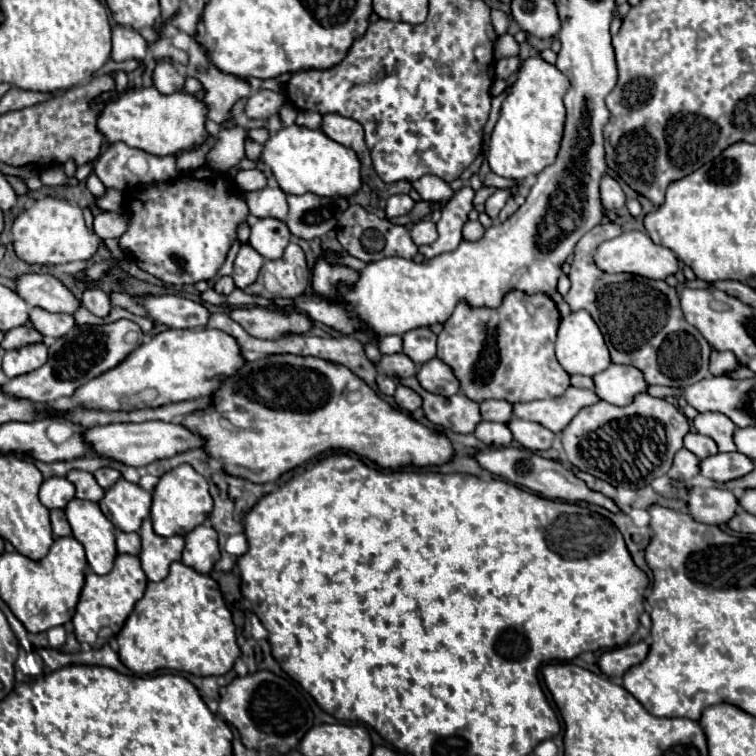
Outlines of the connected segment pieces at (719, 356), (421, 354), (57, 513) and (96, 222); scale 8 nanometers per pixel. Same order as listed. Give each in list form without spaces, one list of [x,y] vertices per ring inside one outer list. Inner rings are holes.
[[[713,351],[713,353],[711,353],[711,373],[713,373],[715,377],[725,375],[727,371],[731,371],[731,369],[735,369],[735,367],[737,367],[737,361],[733,359],[733,355],[729,355],[729,351],[725,351],[725,353]]]
[[[419,327],[403,335],[403,353],[417,365],[437,357],[437,335],[429,327]]]
[[[51,509],[51,527],[53,527],[55,537],[71,535],[71,527],[67,523],[67,517],[65,517],[63,509]]]
[[[115,211],[115,213],[99,213],[95,219],[93,219],[93,229],[95,233],[101,237],[101,239],[115,239],[115,237],[121,237],[123,231],[127,227],[127,219],[125,219],[125,213],[123,211]]]

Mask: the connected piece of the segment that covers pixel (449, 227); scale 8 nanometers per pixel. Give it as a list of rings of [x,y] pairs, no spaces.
[[[463,187],[455,193],[455,197],[442,208],[441,218],[437,222],[439,239],[431,245],[421,245],[421,255],[435,257],[439,253],[449,253],[457,249],[457,245],[463,241],[463,223],[467,221],[467,215],[473,209],[473,195],[475,191],[471,187]]]

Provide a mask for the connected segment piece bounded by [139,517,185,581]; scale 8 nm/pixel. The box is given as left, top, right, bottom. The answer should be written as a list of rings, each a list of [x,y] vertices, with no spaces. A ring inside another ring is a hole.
[[[147,517],[139,531],[141,537],[141,567],[149,581],[161,581],[169,575],[169,565],[173,561],[181,561],[181,551],[185,545],[185,539],[181,535],[175,537],[161,537],[153,531],[151,519]]]

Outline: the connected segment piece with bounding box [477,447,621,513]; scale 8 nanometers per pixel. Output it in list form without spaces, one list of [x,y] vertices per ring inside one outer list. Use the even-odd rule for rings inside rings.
[[[499,447],[499,449],[487,449],[487,451],[481,451],[477,455],[477,461],[483,469],[487,469],[489,473],[501,477],[503,481],[507,483],[513,483],[513,485],[521,485],[521,487],[527,487],[547,499],[563,499],[563,501],[585,501],[585,503],[591,503],[591,505],[601,505],[605,509],[609,509],[611,513],[621,513],[621,509],[617,507],[617,503],[613,499],[609,499],[607,495],[599,493],[599,491],[593,491],[587,487],[585,481],[581,481],[579,477],[575,477],[569,469],[565,469],[561,463],[555,463],[553,459],[545,459],[541,457],[539,453],[535,451],[529,451],[529,449],[517,449],[517,447]]]

